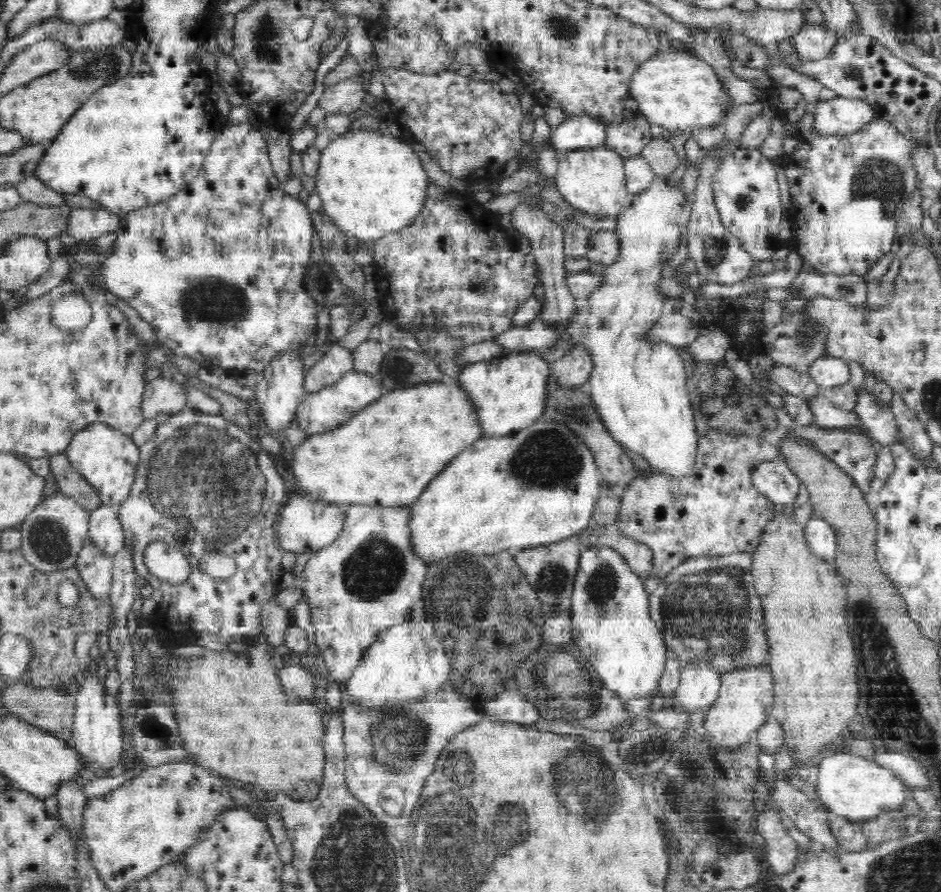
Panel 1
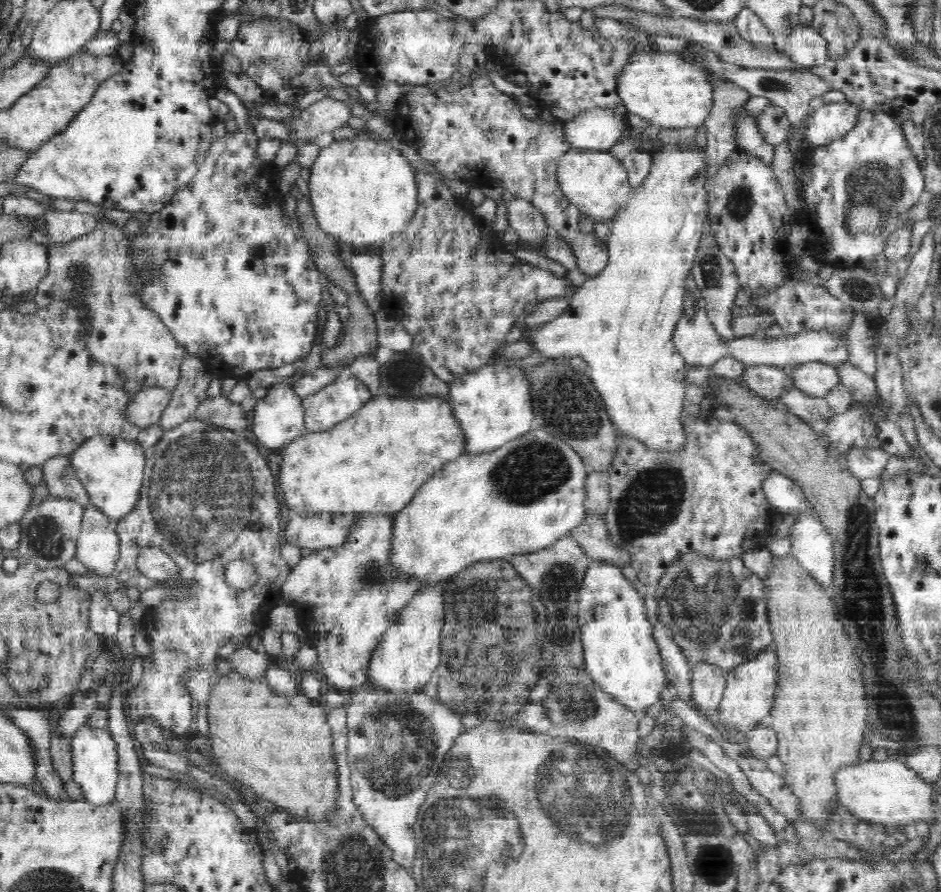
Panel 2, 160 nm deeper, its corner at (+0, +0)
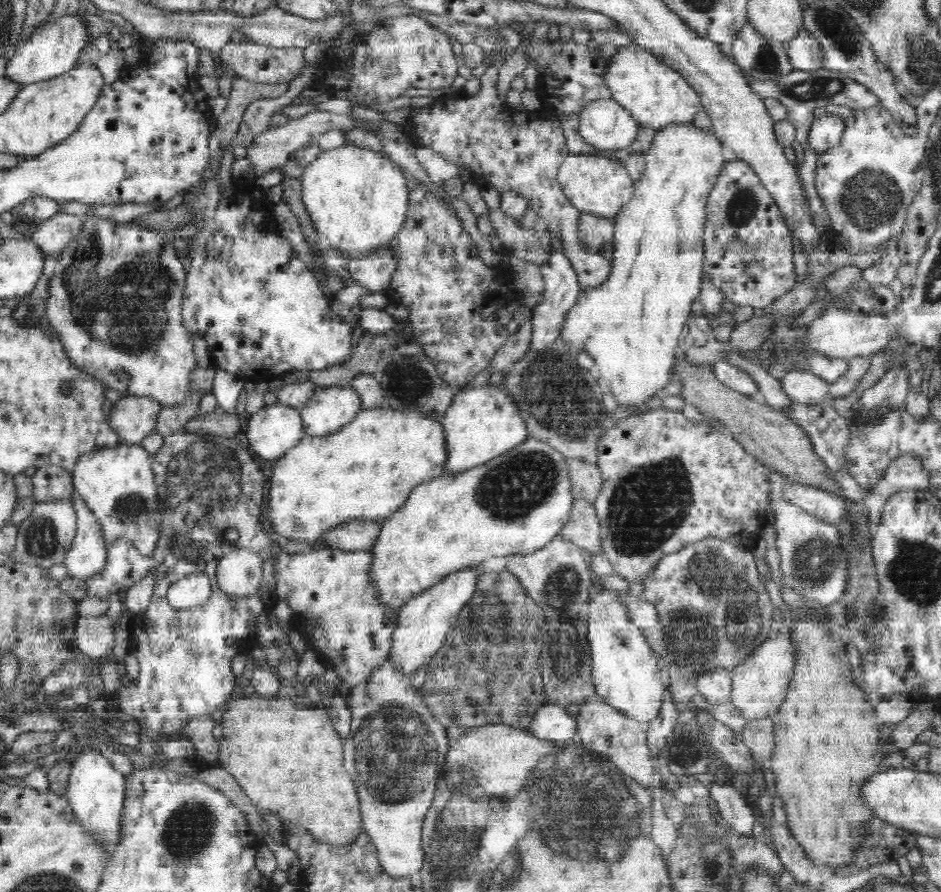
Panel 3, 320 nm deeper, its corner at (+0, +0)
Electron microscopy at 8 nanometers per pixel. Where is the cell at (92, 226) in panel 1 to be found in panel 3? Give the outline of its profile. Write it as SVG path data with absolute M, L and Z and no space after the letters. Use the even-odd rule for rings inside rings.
M58 212L38 225L32 239L48 260L57 259L64 247L78 236L84 223L78 215Z

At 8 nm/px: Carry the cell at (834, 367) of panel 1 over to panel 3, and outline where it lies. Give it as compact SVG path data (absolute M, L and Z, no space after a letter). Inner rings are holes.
M790 369L782 378L782 385L798 403L816 405L817 402L830 399L830 383L814 373Z

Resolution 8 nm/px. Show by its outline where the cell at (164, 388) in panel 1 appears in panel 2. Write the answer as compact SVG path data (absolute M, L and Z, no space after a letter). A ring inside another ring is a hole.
M160 386L146 387L134 393L128 406L130 422L141 429L148 424L159 423L163 411L173 400L173 390Z

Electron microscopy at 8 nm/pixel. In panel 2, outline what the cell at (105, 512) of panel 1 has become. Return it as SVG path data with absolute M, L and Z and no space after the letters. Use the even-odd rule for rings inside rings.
M92 504L85 507L75 556L101 576L112 575L120 558L117 522Z

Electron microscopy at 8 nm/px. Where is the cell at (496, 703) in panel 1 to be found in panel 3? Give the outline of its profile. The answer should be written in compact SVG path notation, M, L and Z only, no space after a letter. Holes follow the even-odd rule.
M546 701L542 708L536 708L526 730L538 738L563 745L565 741L574 738L574 728L576 721L568 711L554 702Z

